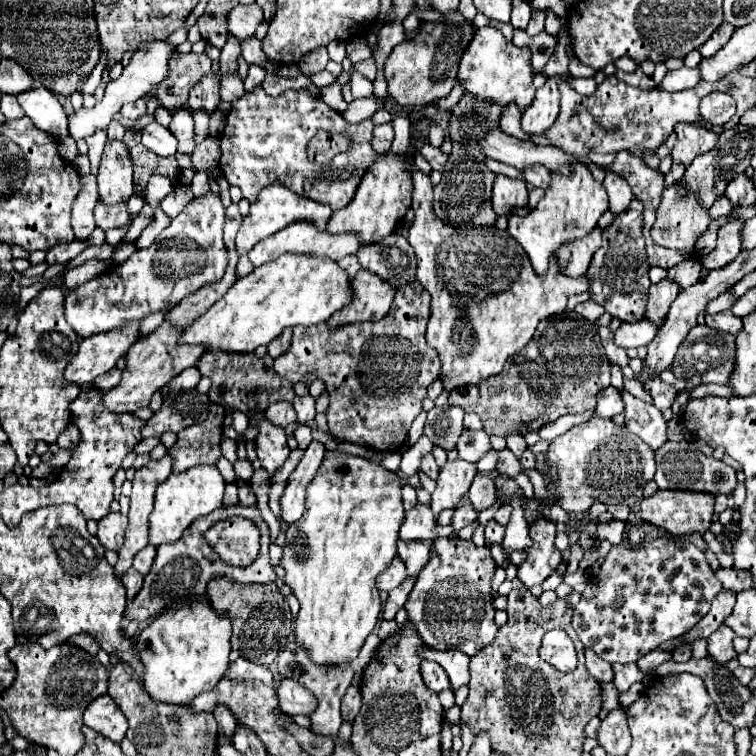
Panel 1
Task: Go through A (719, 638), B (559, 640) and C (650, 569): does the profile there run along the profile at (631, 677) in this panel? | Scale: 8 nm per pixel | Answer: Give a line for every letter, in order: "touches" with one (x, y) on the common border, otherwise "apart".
A: apart
B: apart
C: touches (623, 663)

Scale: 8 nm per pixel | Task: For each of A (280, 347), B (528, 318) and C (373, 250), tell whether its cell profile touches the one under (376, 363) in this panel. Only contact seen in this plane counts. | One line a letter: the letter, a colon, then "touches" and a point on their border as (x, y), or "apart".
A: touches (288, 347)
B: touches (427, 324)
C: touches (406, 283)

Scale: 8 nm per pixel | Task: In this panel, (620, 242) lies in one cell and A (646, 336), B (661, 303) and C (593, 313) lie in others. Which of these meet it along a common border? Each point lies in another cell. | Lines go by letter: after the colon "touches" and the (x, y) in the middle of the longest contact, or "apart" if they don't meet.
A: touches (634, 321)
B: touches (646, 301)
C: touches (599, 304)

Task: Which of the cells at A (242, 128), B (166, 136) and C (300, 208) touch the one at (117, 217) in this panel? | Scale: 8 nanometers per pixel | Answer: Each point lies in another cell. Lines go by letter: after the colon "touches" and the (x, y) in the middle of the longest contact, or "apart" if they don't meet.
A: apart
B: apart
C: apart

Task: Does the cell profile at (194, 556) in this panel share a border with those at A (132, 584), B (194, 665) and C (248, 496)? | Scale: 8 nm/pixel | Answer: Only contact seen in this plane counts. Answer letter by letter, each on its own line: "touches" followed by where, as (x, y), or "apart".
A: touches (139, 590)
B: touches (173, 608)
C: touches (247, 505)

